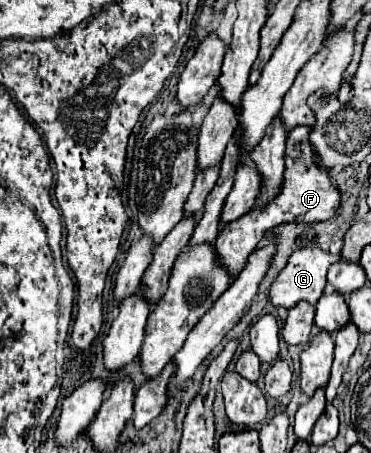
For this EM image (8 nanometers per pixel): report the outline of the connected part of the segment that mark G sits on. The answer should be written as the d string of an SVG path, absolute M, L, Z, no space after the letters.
M318 247L298 249L288 259L286 267L280 271L280 275L274 279L274 283L270 285L270 293L268 293L270 303L276 305L276 307L286 307L286 309L292 309L298 301L308 301L308 303L316 305L316 301L322 297L322 291L324 291L324 285L326 285L326 271L338 259L340 259L340 255L326 253Z

